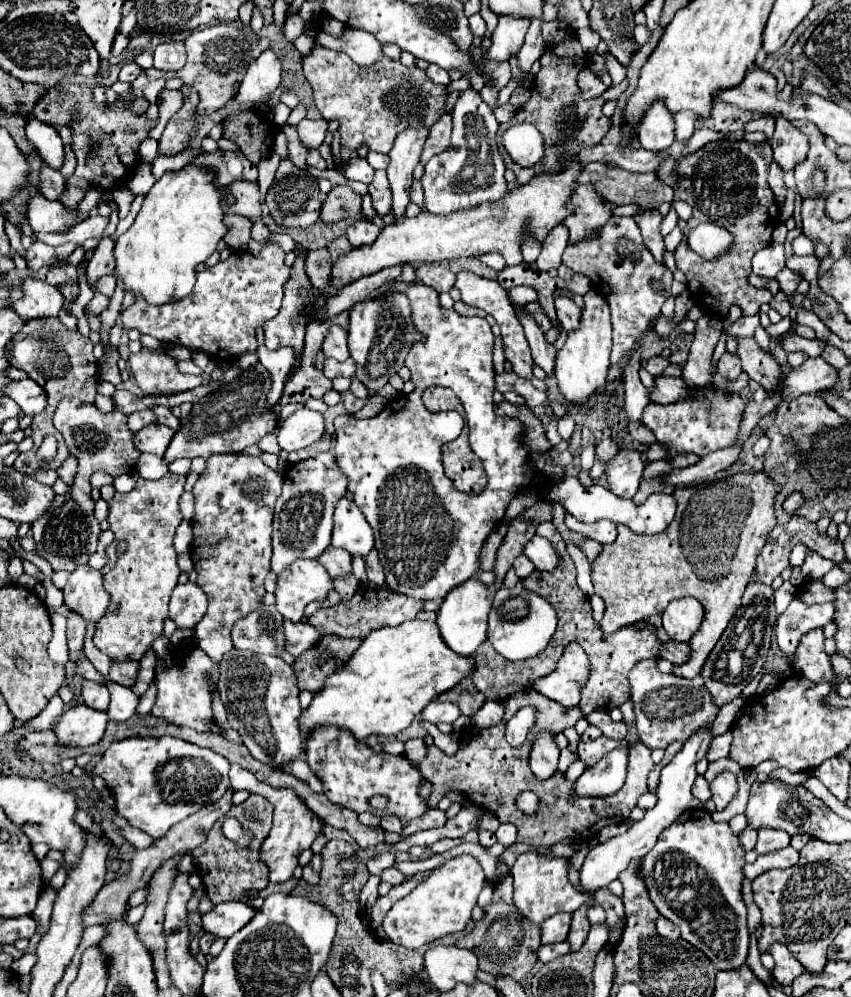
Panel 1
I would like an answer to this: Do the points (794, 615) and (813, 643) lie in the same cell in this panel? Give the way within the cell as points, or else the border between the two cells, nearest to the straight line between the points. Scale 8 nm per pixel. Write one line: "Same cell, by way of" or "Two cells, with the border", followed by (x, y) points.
Two cells, with the border (793, 667), (799, 643), (811, 629), (822, 628)

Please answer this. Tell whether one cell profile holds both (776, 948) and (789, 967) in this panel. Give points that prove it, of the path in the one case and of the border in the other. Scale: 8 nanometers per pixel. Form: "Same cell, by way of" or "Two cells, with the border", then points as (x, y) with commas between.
Same cell, by way of (780, 960)

